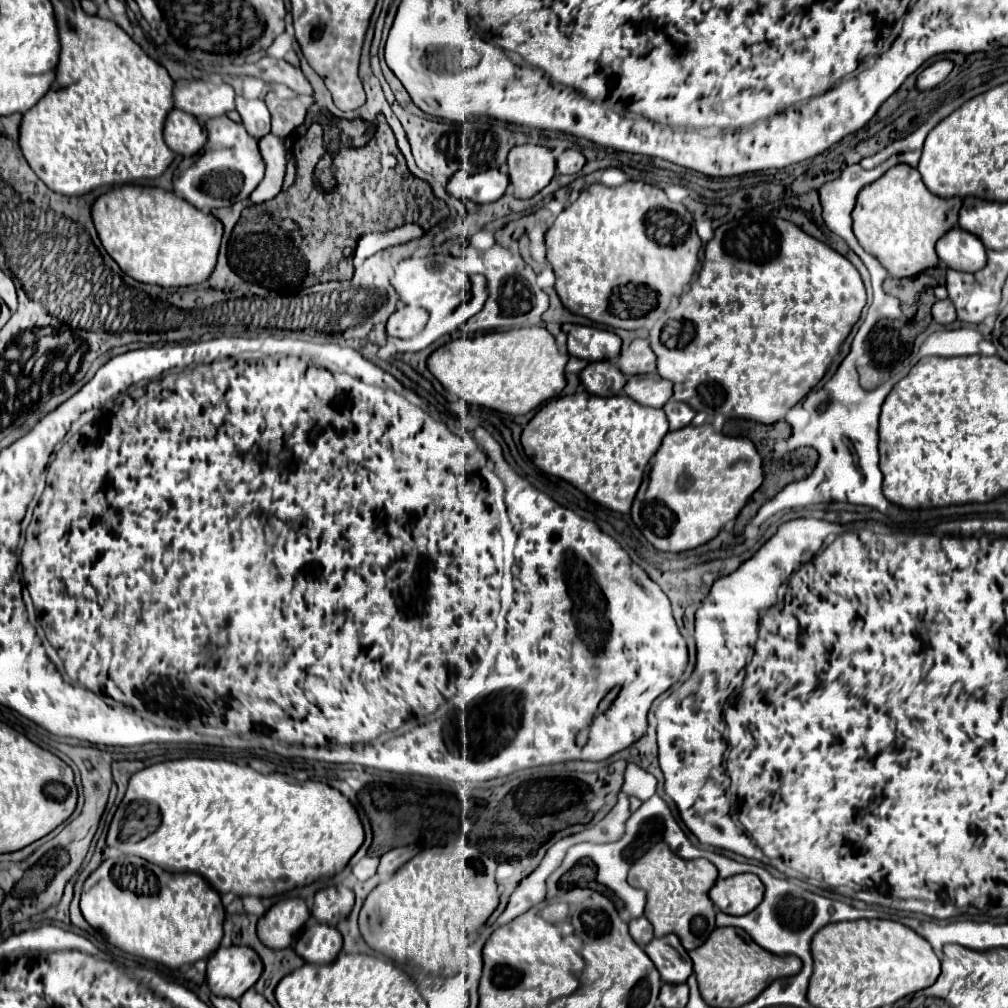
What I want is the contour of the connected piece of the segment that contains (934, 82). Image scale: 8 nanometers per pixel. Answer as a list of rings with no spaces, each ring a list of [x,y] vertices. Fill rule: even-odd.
[[[940,58],[934,64],[930,64],[926,70],[922,70],[922,74],[918,76],[916,88],[918,90],[930,90],[934,86],[938,86],[954,68],[954,62],[948,58]]]

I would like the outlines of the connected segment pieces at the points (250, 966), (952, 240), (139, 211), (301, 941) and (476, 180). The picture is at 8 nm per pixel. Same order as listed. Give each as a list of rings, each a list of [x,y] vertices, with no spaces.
[[[250,946],[218,948],[208,958],[206,980],[216,996],[240,998],[262,974],[260,956]]]
[[[954,226],[936,242],[938,258],[952,270],[976,272],[984,268],[986,248],[974,234],[968,234]]]
[[[116,188],[96,200],[92,218],[108,254],[112,254],[124,274],[144,284],[164,288],[194,286],[206,282],[218,264],[224,234],[222,222],[162,188]]]
[[[310,918],[304,932],[296,940],[296,954],[310,964],[328,964],[342,950],[342,936],[336,926],[328,926]]]
[[[490,168],[486,172],[474,174],[470,178],[470,186],[466,190],[466,198],[476,204],[488,204],[500,200],[510,186],[508,174],[502,174],[498,168]]]

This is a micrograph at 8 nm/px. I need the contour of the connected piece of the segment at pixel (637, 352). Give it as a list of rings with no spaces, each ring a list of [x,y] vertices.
[[[634,340],[626,350],[620,352],[616,364],[624,376],[656,372],[656,356],[648,340]]]

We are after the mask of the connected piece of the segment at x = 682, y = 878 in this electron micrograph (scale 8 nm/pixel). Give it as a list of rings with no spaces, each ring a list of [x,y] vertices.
[[[658,842],[640,860],[636,860],[628,872],[628,884],[644,888],[648,894],[646,918],[654,926],[654,936],[676,934],[686,950],[700,946],[708,934],[712,934],[716,908],[708,896],[708,890],[718,880],[718,870],[706,858],[684,860],[678,858],[666,842]]]

